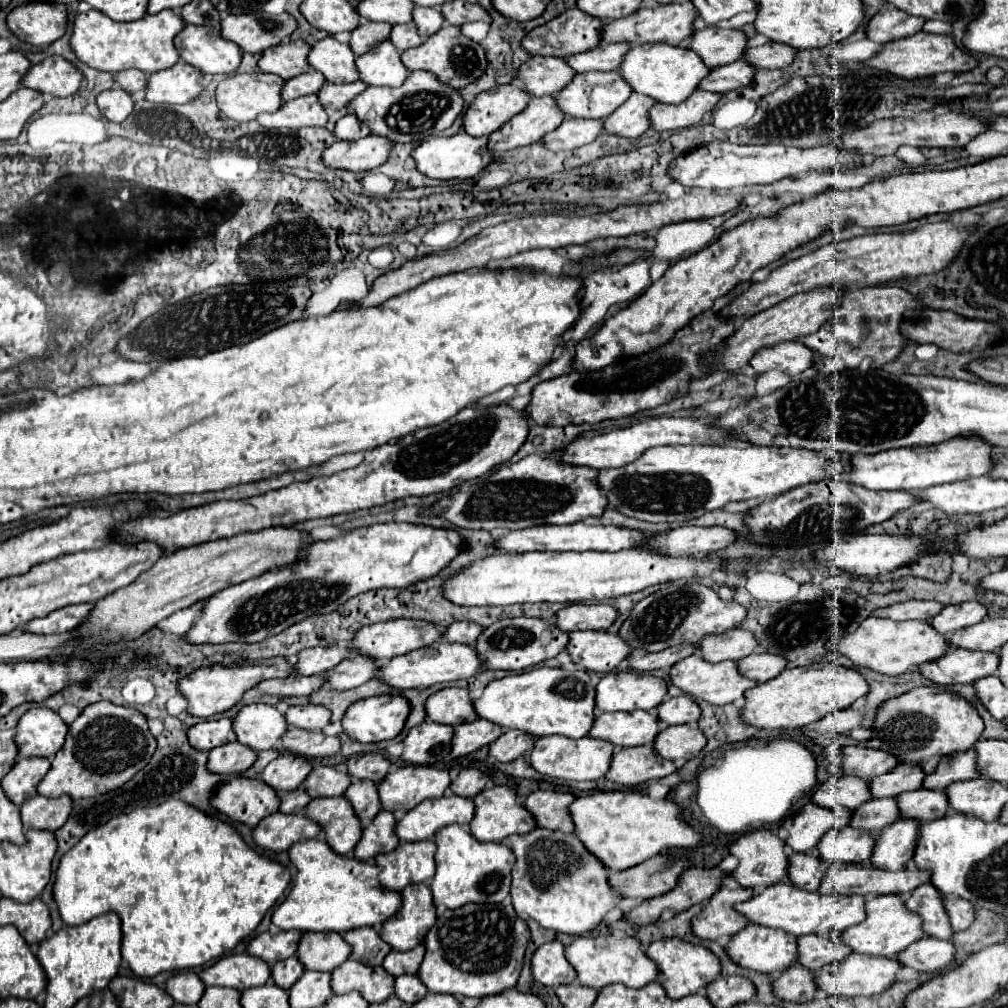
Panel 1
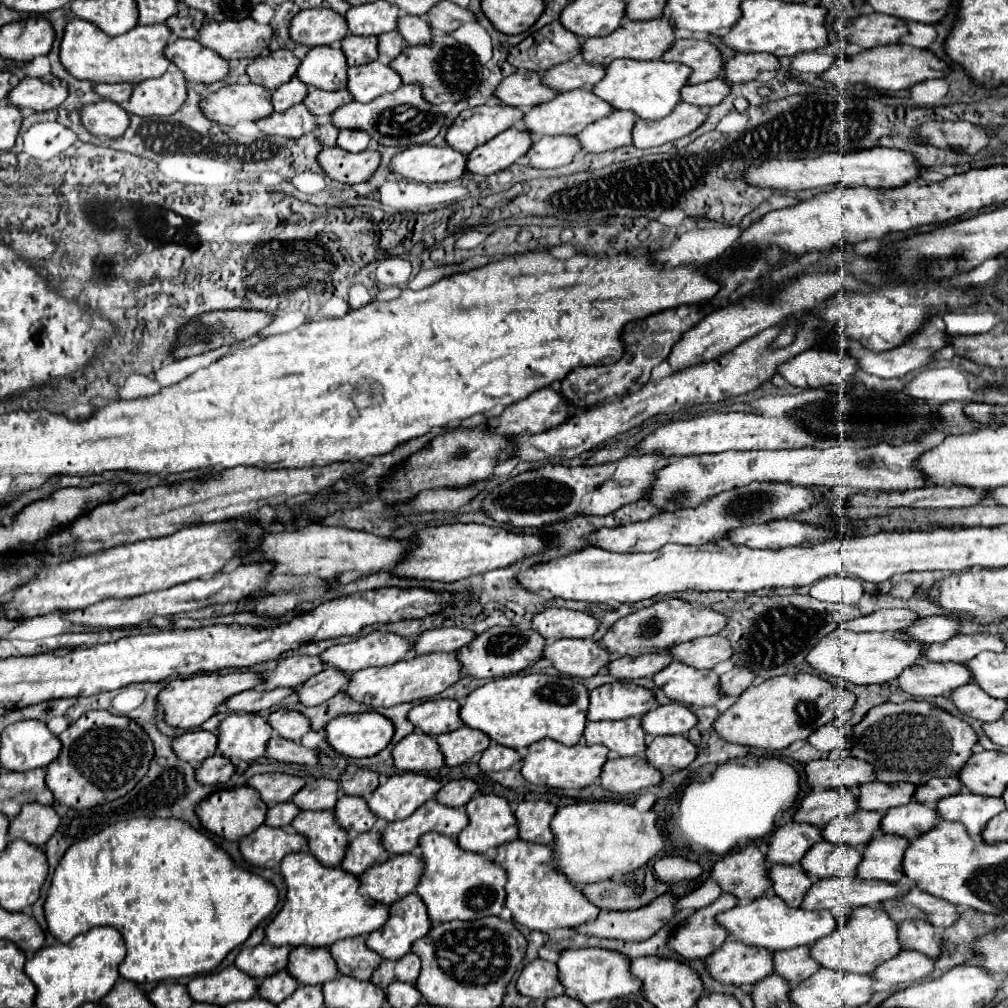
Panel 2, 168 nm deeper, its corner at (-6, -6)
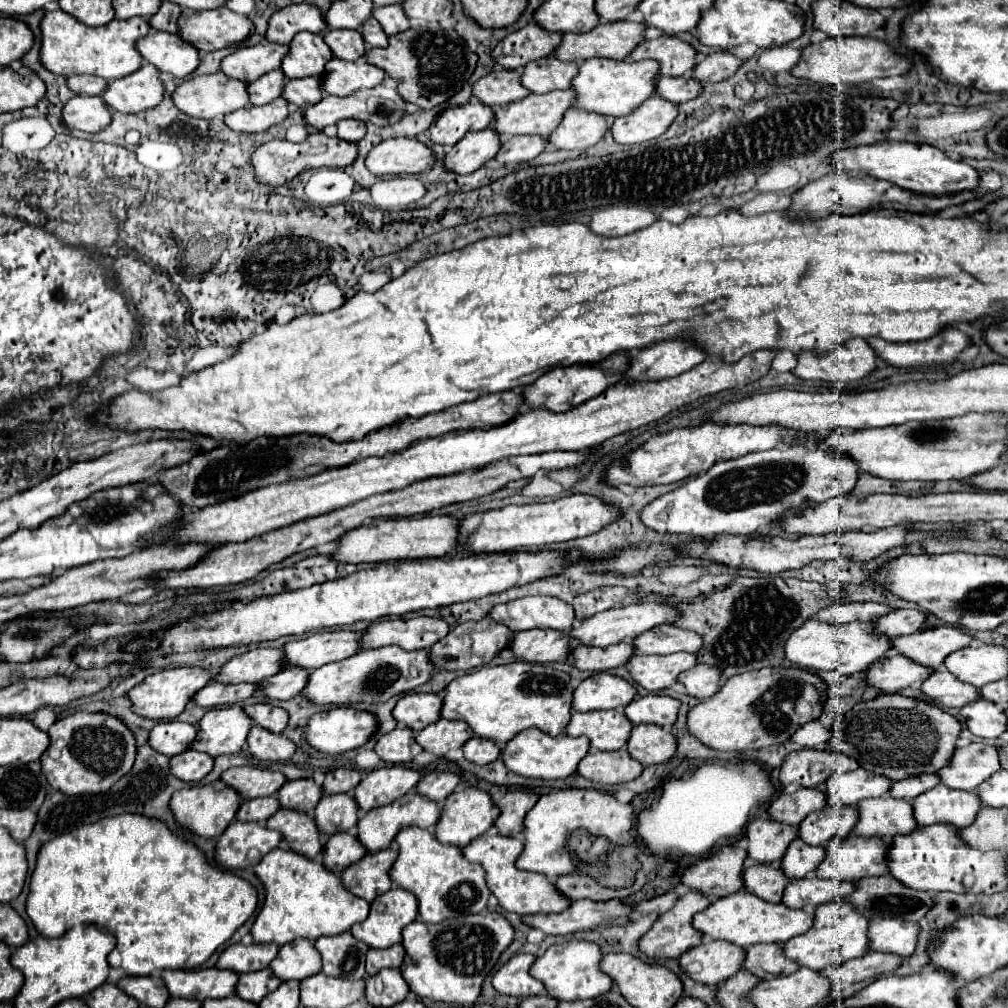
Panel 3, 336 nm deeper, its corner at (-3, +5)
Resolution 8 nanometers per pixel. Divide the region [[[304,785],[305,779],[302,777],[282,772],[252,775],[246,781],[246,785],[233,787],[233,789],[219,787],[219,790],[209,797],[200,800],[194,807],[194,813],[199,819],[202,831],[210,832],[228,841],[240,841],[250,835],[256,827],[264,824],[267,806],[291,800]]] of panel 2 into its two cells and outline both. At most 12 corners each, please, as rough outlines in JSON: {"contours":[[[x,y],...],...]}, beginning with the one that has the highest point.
{"contours":[[[282,772],[252,775],[246,785],[270,806],[291,800],[305,779]],[[248,785],[219,787],[194,807],[202,831],[240,841],[264,824]]]}

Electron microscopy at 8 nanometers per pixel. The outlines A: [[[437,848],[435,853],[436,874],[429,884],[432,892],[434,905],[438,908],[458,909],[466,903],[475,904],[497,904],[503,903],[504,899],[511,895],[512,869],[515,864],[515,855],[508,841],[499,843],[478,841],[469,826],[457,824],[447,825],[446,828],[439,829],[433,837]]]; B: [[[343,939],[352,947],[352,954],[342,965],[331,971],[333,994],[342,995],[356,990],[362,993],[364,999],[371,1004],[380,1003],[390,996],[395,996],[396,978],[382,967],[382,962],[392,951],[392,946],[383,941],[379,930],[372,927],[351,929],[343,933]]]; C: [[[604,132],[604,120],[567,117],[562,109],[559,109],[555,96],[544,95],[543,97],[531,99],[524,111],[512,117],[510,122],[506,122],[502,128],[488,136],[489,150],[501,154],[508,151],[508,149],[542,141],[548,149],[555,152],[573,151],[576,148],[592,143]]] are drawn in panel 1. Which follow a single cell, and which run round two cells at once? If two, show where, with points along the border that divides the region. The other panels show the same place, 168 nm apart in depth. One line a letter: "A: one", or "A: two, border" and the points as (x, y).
A: one
B: two, border (350, 958), (366, 964), (381, 965)
C: two, border (567, 117), (553, 129), (540, 140)

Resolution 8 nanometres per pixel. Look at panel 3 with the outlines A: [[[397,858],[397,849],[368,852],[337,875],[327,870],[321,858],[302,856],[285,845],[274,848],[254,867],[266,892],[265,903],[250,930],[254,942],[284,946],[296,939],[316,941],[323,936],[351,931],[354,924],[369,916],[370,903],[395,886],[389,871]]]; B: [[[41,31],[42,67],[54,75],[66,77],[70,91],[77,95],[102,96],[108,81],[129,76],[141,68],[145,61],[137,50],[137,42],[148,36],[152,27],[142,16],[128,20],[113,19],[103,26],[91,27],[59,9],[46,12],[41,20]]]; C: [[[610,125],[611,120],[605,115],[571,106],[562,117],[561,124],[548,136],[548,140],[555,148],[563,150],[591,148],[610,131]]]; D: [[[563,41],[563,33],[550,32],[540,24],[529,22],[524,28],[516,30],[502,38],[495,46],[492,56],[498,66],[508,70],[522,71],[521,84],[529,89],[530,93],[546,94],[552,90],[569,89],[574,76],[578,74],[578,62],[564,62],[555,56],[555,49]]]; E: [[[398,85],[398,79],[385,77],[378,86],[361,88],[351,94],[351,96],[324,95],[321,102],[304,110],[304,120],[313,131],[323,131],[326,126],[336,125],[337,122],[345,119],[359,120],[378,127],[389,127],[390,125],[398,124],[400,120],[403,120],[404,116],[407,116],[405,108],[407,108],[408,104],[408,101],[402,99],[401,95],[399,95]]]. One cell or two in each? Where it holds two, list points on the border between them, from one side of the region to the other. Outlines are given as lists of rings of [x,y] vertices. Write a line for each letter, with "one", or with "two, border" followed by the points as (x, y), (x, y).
A: two, border (340, 875), (340, 880), (348, 891), (369, 903)
B: two, border (66, 77), (68, 75), (91, 74), (108, 80)
C: one
D: two, border (553, 54), (551, 53), (547, 57), (540, 57), (529, 62), (522, 70)
E: one

